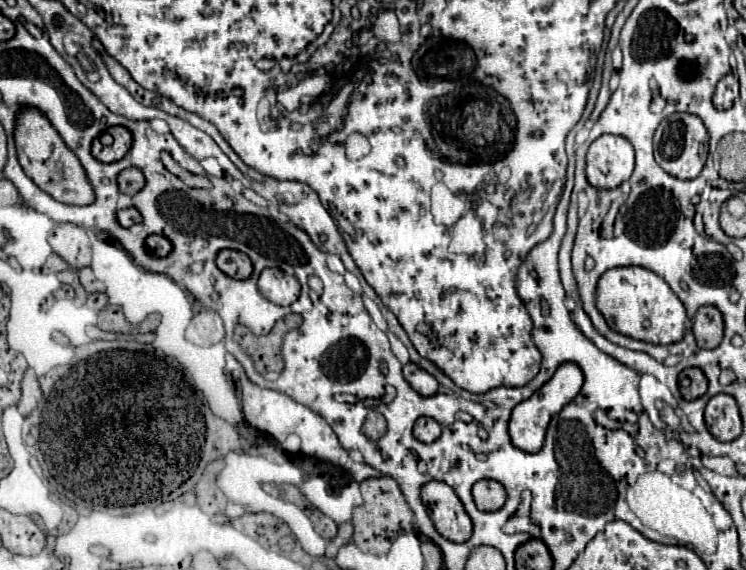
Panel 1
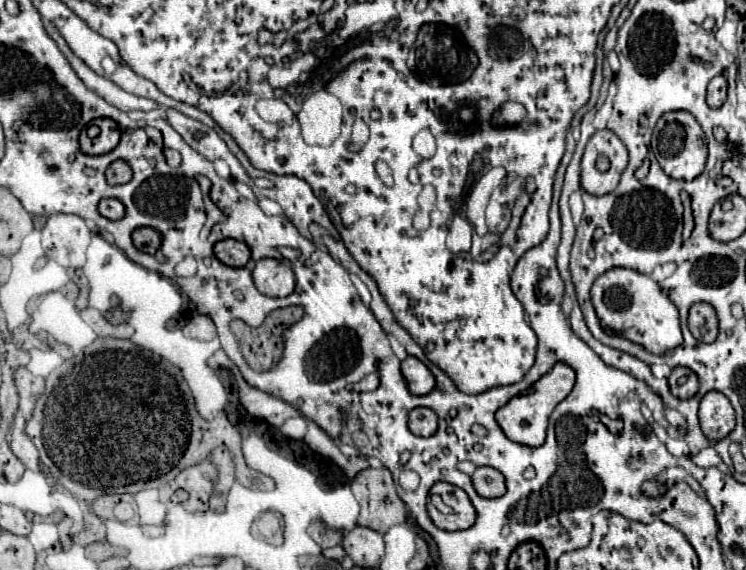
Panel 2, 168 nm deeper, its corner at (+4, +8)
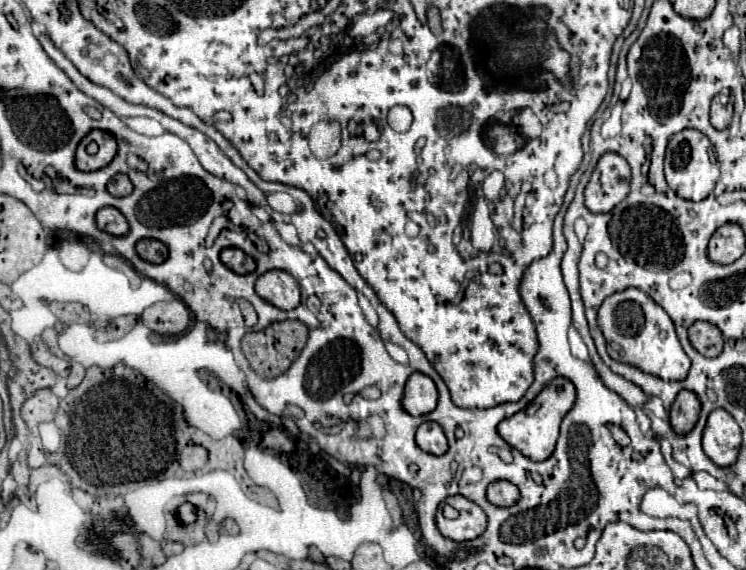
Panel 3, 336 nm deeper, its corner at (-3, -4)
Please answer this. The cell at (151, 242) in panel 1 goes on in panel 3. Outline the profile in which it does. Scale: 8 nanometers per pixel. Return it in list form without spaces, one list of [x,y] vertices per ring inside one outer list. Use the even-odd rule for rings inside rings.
[[[140,240],[136,244],[136,250],[142,260],[152,264],[160,264],[168,258],[168,248],[160,240]]]

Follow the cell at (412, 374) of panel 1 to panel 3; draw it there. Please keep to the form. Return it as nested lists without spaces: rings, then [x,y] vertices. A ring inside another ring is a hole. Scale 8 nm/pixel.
[[[414,372],[406,382],[402,408],[412,416],[422,416],[436,408],[436,400],[438,400],[438,390],[434,382],[426,374]]]

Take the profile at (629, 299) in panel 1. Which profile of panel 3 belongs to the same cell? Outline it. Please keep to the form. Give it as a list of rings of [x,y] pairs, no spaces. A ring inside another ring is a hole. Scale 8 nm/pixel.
[[[628,288],[616,292],[604,300],[598,310],[598,326],[608,344],[616,342],[624,350],[622,362],[640,368],[646,374],[658,376],[662,380],[684,380],[690,370],[690,358],[682,350],[674,322],[648,294],[638,288]]]

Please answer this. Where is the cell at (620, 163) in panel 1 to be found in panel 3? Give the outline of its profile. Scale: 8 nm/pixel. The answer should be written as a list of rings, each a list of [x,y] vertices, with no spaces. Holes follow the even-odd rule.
[[[606,152],[586,186],[586,208],[594,214],[610,212],[628,196],[630,188],[630,166],[614,152]]]

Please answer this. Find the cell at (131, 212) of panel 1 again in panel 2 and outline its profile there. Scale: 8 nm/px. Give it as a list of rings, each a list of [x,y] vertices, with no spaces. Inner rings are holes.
[[[107,198],[99,202],[99,212],[109,220],[121,220],[125,216],[125,206],[117,198]]]

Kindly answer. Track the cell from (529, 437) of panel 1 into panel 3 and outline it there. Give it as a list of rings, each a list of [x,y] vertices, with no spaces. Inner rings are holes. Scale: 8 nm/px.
[[[554,378],[548,386],[544,386],[544,390],[534,398],[536,404],[540,404],[540,408],[536,410],[534,416],[528,416],[524,410],[516,412],[514,416],[502,420],[498,424],[498,434],[512,446],[516,448],[518,452],[522,452],[524,456],[540,462],[540,460],[546,460],[552,452],[554,452],[554,446],[556,446],[556,440],[558,440],[558,430],[560,430],[560,422],[562,418],[566,416],[566,412],[574,406],[574,400],[576,400],[576,388],[570,380],[566,378]]]

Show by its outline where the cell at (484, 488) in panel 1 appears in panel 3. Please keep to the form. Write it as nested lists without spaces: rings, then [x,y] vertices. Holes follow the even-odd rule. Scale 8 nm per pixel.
[[[496,480],[488,486],[488,500],[494,506],[512,506],[520,498],[520,490],[508,480]]]

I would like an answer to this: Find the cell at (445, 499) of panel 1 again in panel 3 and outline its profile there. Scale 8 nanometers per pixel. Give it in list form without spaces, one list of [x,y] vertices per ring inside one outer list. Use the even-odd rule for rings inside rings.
[[[450,496],[446,502],[452,508],[456,508],[460,514],[456,520],[448,520],[448,518],[444,518],[442,510],[438,510],[438,516],[436,516],[438,530],[446,538],[450,538],[454,542],[464,542],[464,540],[472,540],[472,538],[480,536],[486,530],[486,514],[476,502],[472,502],[464,496]]]

